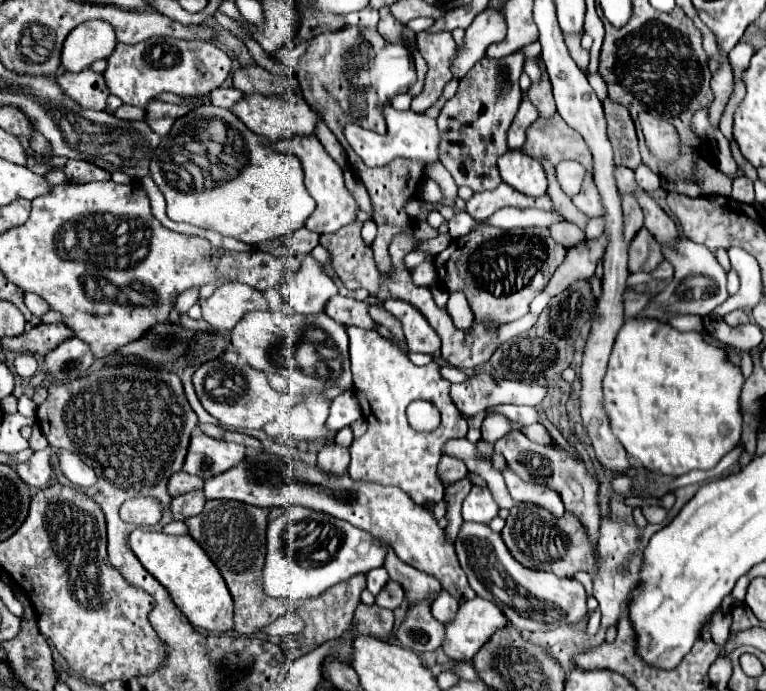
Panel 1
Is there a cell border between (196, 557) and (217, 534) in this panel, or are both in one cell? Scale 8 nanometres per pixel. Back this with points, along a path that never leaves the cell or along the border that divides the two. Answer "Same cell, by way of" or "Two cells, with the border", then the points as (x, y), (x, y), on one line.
Two cells, with the border (189, 535), (195, 538), (195, 541), (198, 542), (202, 550), (210, 557), (210, 560), (214, 562), (222, 578), (226, 581), (234, 605), (233, 628)

